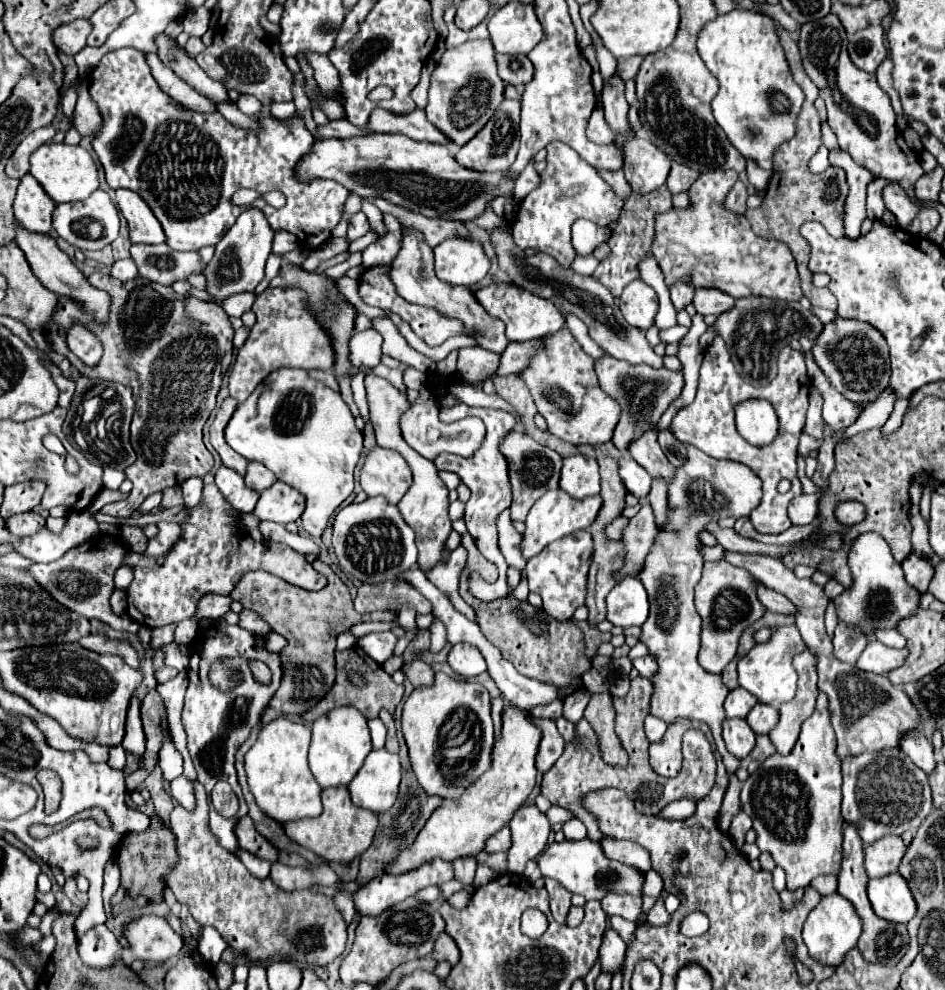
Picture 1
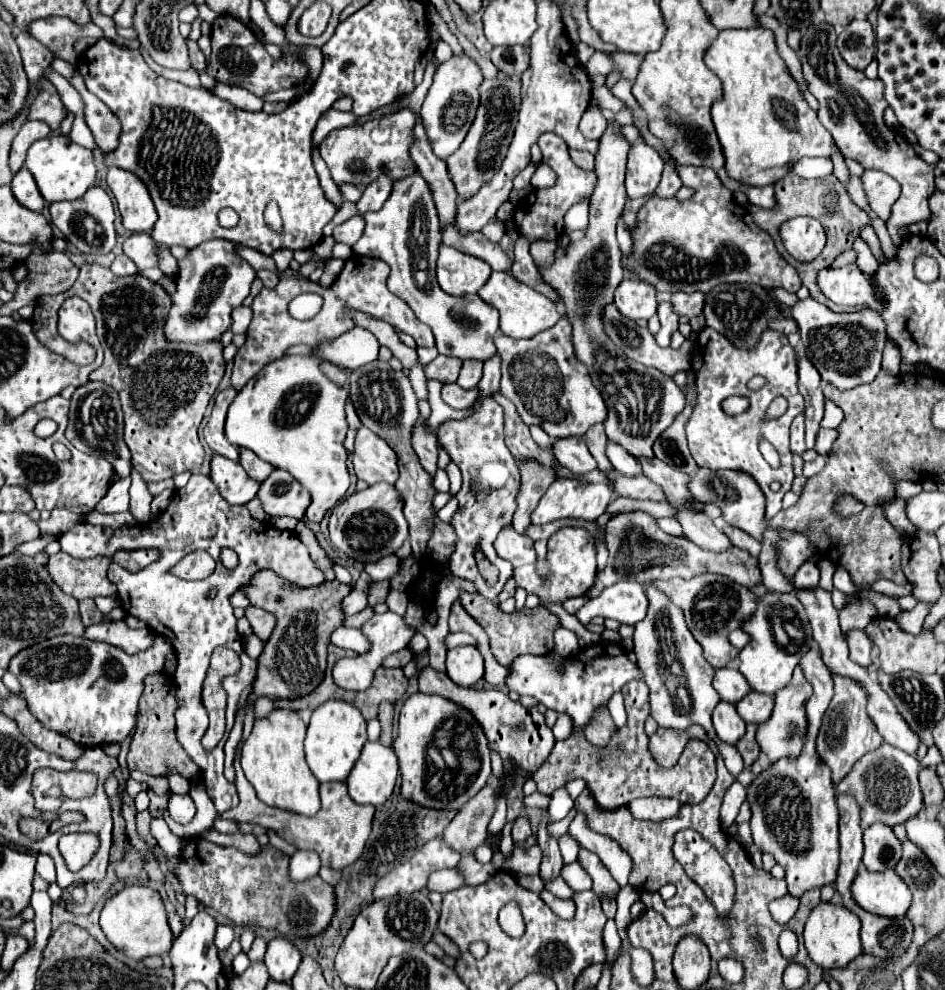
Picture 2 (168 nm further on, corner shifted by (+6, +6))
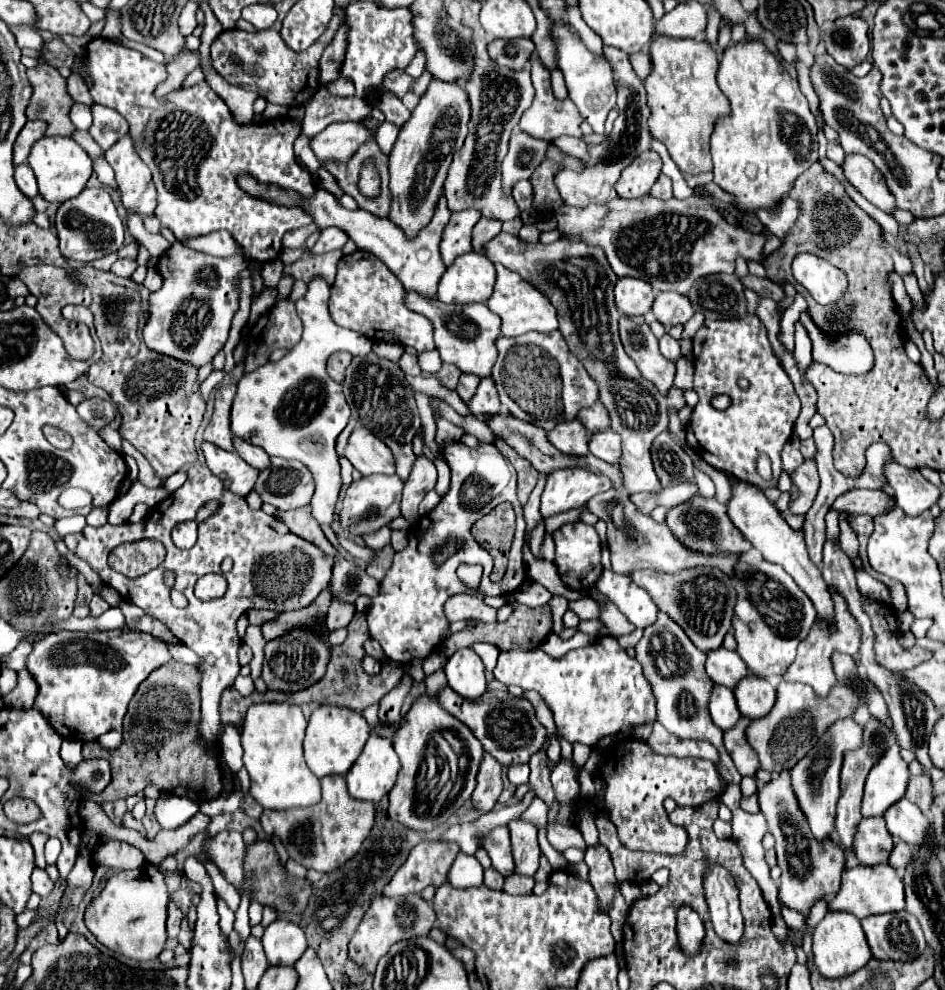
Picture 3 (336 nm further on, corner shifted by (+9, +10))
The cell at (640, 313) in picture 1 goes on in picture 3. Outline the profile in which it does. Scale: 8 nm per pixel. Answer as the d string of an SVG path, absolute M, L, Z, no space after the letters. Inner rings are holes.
M623 277L615 285L615 303L617 309L625 315L645 315L653 305L651 285L643 279Z

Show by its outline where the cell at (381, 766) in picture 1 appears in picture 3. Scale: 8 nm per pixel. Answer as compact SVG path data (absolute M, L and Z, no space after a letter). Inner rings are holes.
M371 733L365 751L361 751L349 775L345 775L349 795L353 799L377 803L395 785L399 767L399 757L393 751L391 739Z

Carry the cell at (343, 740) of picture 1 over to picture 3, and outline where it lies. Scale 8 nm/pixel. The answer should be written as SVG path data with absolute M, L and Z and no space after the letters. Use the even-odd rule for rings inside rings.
M321 705L311 713L307 725L307 733L303 741L305 761L319 779L325 775L345 775L355 763L355 759L359 757L367 737L369 737L369 725L365 723L361 713L349 711L347 707Z

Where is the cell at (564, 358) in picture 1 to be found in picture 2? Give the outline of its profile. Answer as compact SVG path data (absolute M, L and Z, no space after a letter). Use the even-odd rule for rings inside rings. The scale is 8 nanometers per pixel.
M560 319L556 327L530 339L512 339L502 333L494 339L502 359L500 393L516 405L526 425L540 425L552 439L582 437L592 425L606 419L602 395L592 385L588 369L576 359L570 339L572 327L568 319Z

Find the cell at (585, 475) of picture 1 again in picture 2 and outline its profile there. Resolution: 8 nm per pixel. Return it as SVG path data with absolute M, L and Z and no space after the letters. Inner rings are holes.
M580 437L556 439L554 457L558 459L560 465L564 465L566 469L570 469L574 473L588 473L588 471L596 469L596 461Z

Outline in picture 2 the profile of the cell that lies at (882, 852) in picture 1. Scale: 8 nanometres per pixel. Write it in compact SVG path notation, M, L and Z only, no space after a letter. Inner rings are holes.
M876 823L864 831L864 857L862 863L868 871L894 869L902 857L902 845L892 827Z

